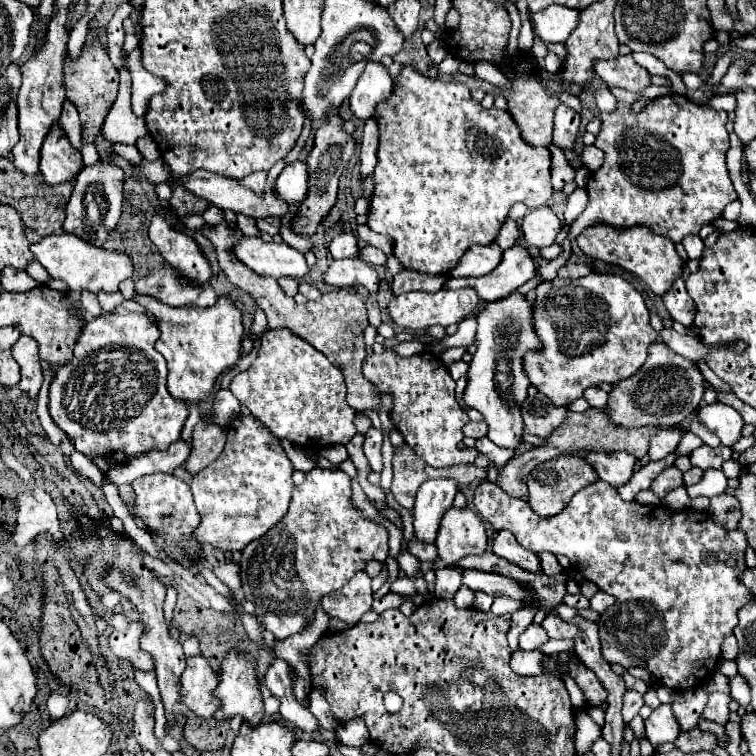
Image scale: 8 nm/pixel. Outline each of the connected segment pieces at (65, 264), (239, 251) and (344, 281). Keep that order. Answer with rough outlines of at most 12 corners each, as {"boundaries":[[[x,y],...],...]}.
{"boundaries":[[[67,232],[31,244],[35,260],[73,292],[117,292],[127,254]],[[243,236],[233,254],[259,276],[309,274],[305,256],[285,242]],[[359,258],[333,260],[325,282],[369,290],[368,321],[379,328],[377,270]]]}

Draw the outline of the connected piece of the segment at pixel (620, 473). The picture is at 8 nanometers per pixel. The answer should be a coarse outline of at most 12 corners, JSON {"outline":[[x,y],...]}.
{"outline":[[627,452],[587,454],[611,486],[625,484],[637,462]]}

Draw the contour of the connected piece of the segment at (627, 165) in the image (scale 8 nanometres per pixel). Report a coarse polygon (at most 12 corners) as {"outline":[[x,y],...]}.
{"outline":[[681,94],[599,112],[581,230],[679,244],[737,200],[727,114]]}

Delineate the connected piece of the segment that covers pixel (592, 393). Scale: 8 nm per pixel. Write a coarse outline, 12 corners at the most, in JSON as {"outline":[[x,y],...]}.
{"outline":[[599,388],[587,390],[585,400],[589,406],[603,408],[607,392]]}

